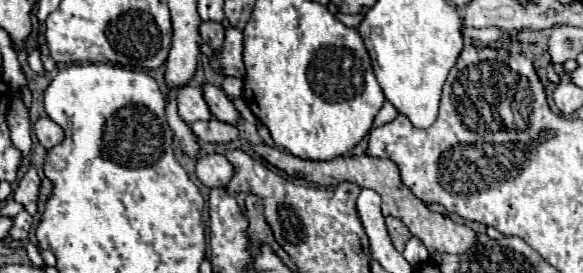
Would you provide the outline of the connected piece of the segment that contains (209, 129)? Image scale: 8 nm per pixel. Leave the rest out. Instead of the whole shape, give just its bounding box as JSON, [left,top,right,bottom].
[190,119,238,145]

